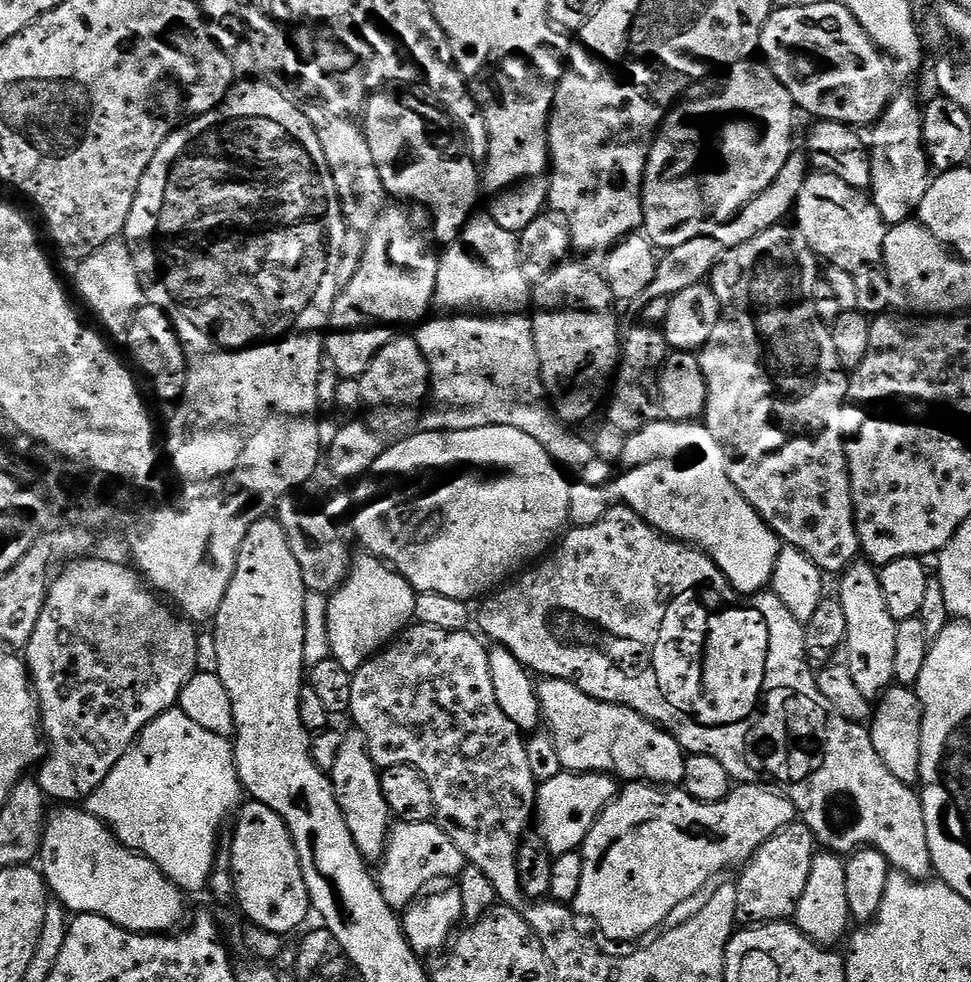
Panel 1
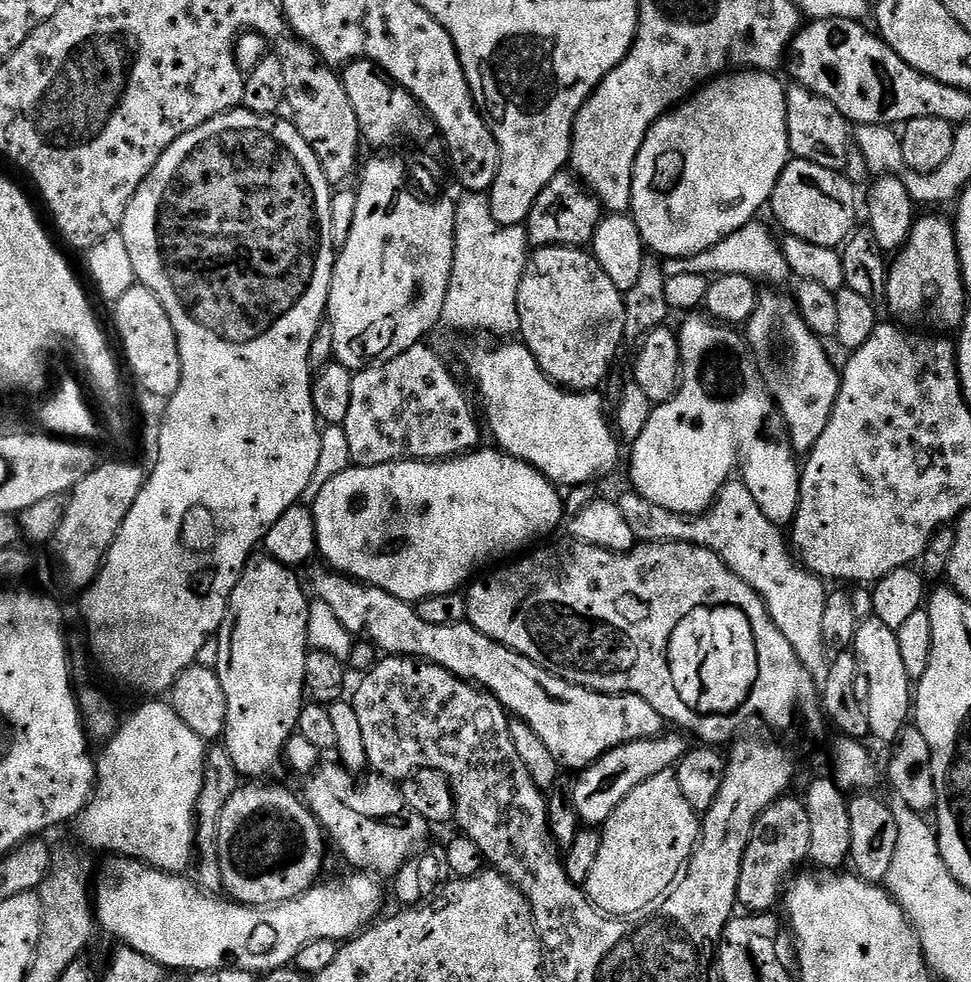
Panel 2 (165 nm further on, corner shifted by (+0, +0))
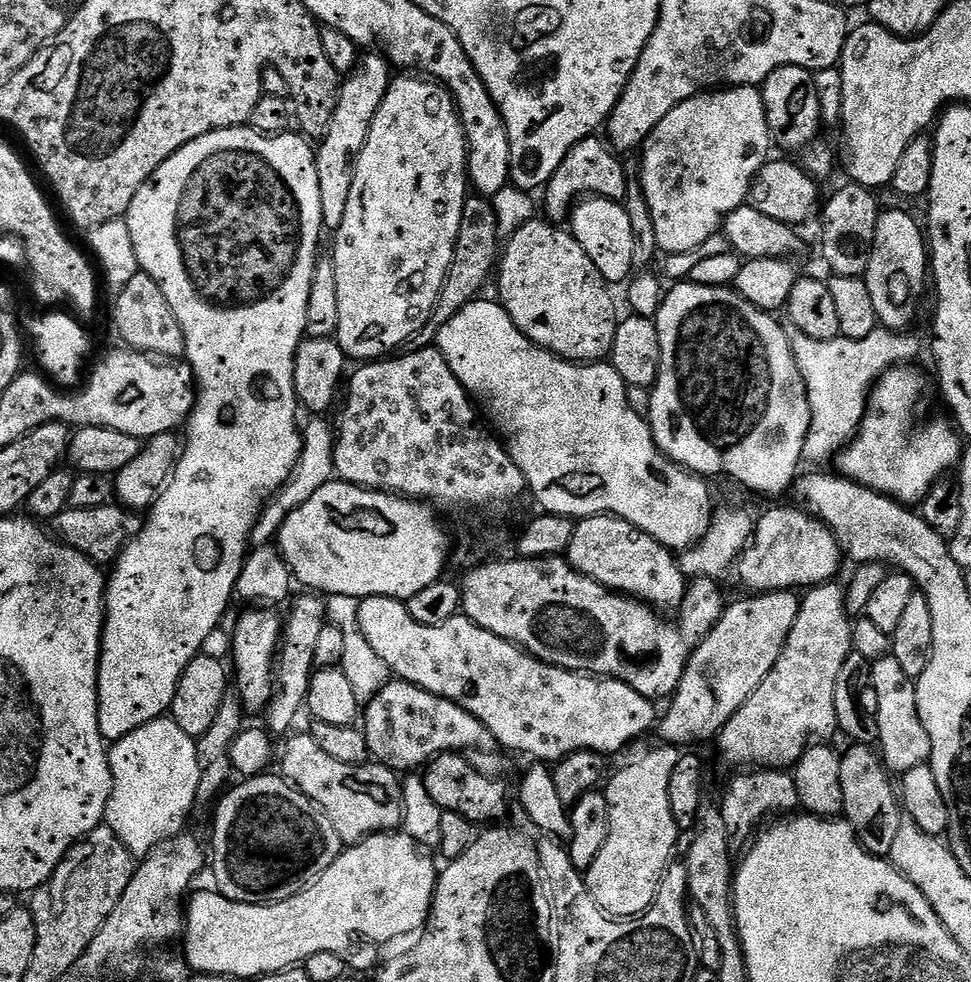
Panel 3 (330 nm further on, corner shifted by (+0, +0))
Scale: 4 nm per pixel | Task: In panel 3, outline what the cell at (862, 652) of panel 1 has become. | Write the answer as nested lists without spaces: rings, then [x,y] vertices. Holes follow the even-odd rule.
[[[891,654],[871,661],[870,692],[876,695],[874,715],[880,735],[878,751],[889,773],[903,774],[914,770],[914,766],[929,763],[932,759],[930,734],[926,734],[926,726],[922,726],[922,718],[918,714],[916,681],[906,675]]]

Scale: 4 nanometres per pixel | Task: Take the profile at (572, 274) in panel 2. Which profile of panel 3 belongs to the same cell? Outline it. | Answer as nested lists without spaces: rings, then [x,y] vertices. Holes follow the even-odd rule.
[[[537,218],[527,220],[518,231],[511,233],[507,237],[508,245],[503,245],[502,255],[498,260],[498,274],[500,270],[500,296],[499,303],[504,305],[506,314],[514,322],[514,326],[522,333],[527,340],[537,344],[539,348],[544,348],[547,352],[553,352],[555,356],[561,360],[571,360],[578,364],[594,364],[604,362],[611,357],[612,347],[614,346],[614,334],[618,323],[618,315],[616,316],[616,304],[612,301],[609,285],[602,278],[602,274],[598,274],[598,266],[594,266],[594,262],[590,262],[590,254],[586,254],[586,250],[582,250],[582,246],[572,237],[571,231],[565,230],[563,227],[557,226],[547,219]]]

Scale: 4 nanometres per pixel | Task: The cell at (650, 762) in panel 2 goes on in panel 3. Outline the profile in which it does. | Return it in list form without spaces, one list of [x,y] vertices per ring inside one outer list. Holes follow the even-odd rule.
[[[792,590],[778,592],[762,592],[747,597],[749,600],[736,600],[725,607],[720,621],[711,625],[700,645],[691,649],[687,664],[684,665],[684,673],[680,679],[680,685],[676,687],[670,703],[667,705],[668,713],[663,713],[658,724],[660,736],[665,745],[685,746],[684,744],[696,744],[699,740],[708,740],[719,737],[720,731],[742,710],[746,698],[762,686],[766,674],[774,670],[774,662],[778,662],[778,654],[786,646],[786,638],[790,638],[790,630],[794,630],[794,622],[800,613],[801,597]]]

